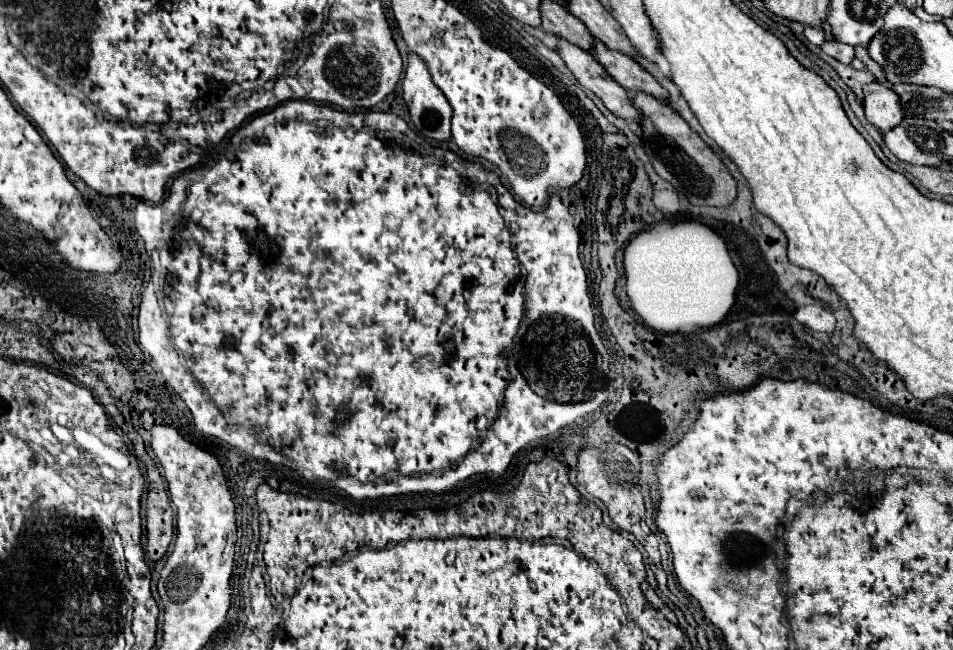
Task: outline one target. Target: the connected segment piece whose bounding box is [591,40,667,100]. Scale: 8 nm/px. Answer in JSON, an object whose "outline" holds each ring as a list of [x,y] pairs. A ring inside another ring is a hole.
{"outline":[[[595,40],[591,54],[623,88],[631,92],[645,92],[659,100],[667,98],[667,92],[657,84],[657,80],[651,78],[651,74],[645,72],[631,56],[625,56],[617,50],[609,50],[601,40]]]}

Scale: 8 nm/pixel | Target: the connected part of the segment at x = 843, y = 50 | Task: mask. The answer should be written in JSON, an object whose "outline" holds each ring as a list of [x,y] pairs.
{"outline":[[[823,42],[821,50],[823,50],[827,56],[839,60],[841,64],[851,64],[851,60],[855,58],[855,56],[853,56],[853,48],[851,48],[851,46],[845,46],[845,44],[841,44],[841,42]]]}

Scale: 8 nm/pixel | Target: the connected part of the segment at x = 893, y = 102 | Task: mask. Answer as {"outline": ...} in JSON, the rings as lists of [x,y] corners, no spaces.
{"outline":[[[871,82],[863,88],[865,98],[863,98],[863,108],[865,108],[865,118],[871,122],[881,134],[889,132],[891,128],[899,126],[903,120],[901,104],[897,100],[897,94],[891,92],[889,88]]]}

